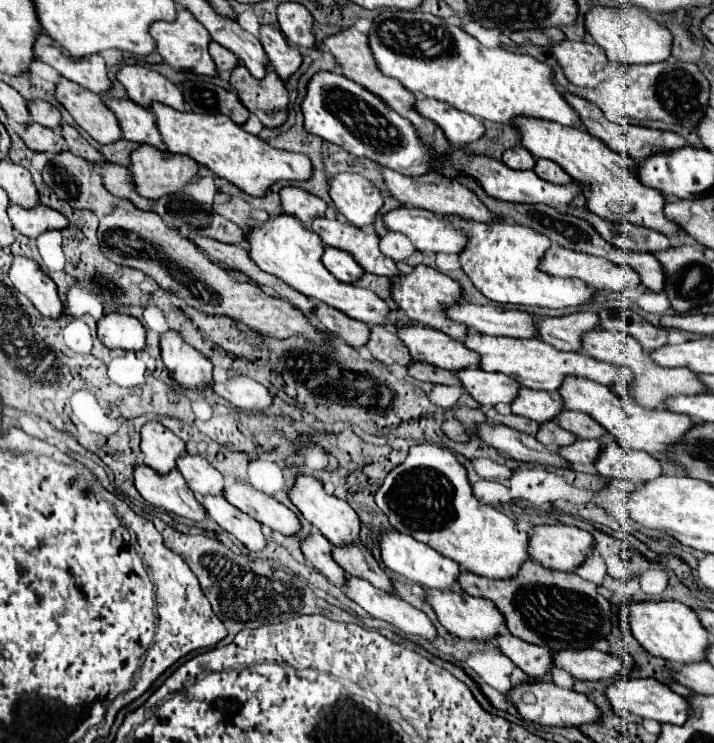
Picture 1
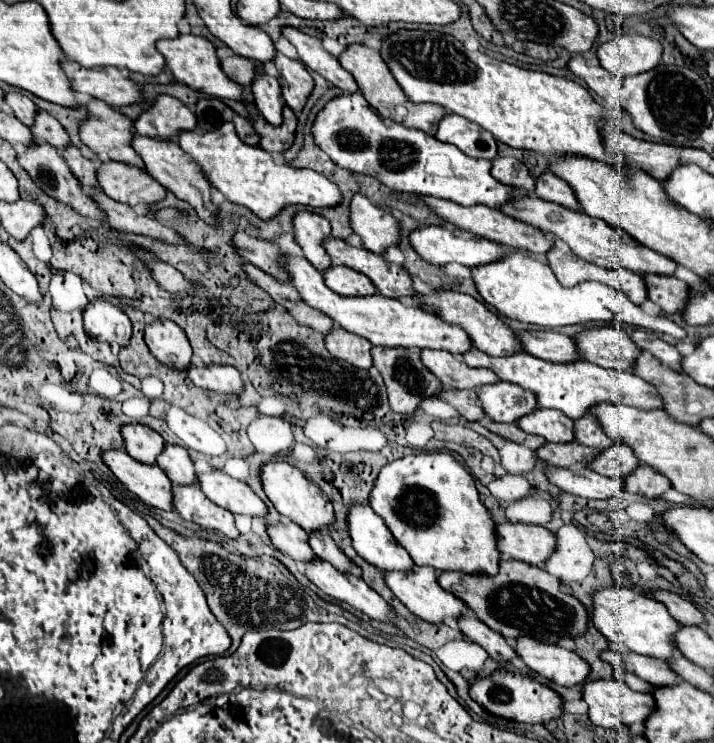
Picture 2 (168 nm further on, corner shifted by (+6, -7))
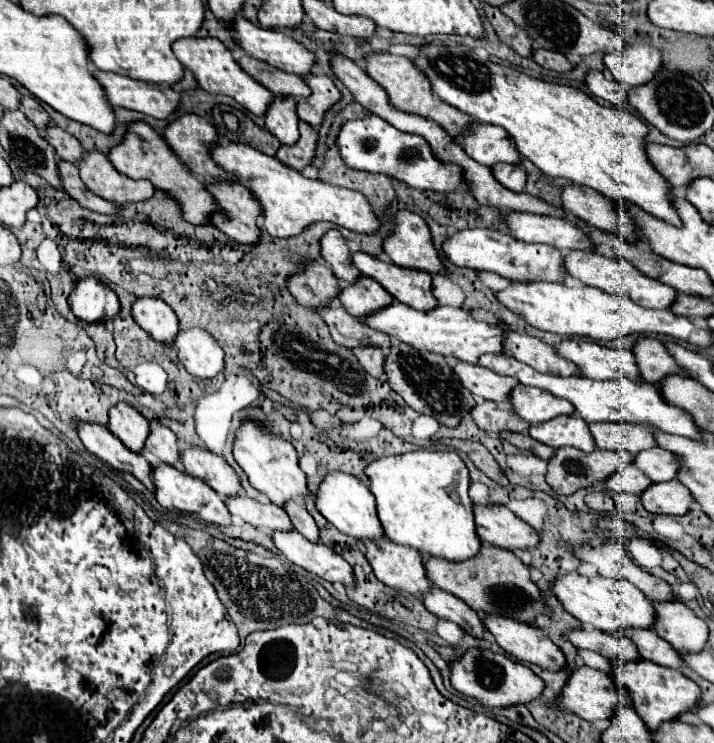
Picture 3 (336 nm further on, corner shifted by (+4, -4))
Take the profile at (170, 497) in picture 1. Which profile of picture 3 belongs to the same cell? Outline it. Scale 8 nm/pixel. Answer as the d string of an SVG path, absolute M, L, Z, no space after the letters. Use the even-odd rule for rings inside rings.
M77 421L77 433L89 453L101 457L119 471L133 473L147 489L155 489L151 481L151 465L139 453L129 451L105 425Z

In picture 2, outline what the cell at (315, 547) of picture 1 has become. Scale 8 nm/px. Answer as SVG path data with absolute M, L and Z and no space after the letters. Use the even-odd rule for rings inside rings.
M283 520L281 524L271 524L269 538L275 548L289 554L297 562L317 560L315 552L309 548L309 534L289 520Z

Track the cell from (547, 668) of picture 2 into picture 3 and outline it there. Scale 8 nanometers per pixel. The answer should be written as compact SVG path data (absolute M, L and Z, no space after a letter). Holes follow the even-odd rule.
M485 615L483 625L507 655L525 663L535 663L549 671L565 667L561 649L549 637L541 635L537 627L499 615Z

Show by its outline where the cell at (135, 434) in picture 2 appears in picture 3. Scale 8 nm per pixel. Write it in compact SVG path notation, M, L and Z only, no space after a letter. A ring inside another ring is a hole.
M119 401L109 409L109 431L131 451L141 451L149 435L149 421L129 403Z

